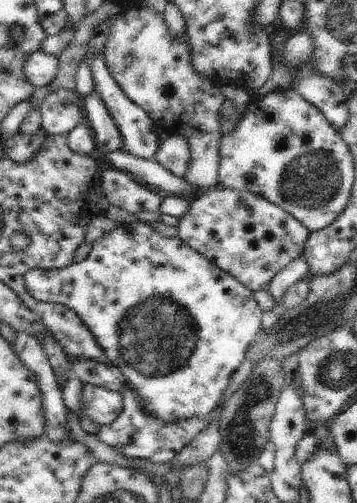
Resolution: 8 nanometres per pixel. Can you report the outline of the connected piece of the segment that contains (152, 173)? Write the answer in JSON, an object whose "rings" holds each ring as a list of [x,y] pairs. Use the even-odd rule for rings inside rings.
{"rings":[[[117,150],[106,155],[106,162],[115,169],[130,172],[142,185],[155,186],[174,196],[181,196],[181,194],[186,196],[196,188],[188,184],[183,177],[174,176],[170,170],[166,170],[152,159],[136,158],[132,154],[122,154],[120,150]]]}

